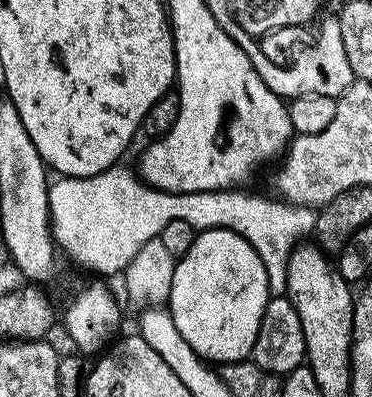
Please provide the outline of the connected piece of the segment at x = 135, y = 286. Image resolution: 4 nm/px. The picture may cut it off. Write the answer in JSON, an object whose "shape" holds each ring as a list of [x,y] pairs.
{"shape":[[[116,165],[93,177],[56,178],[47,188],[47,214],[55,247],[85,270],[115,275],[128,266],[123,283],[135,303],[166,300],[171,288],[176,260],[158,245],[143,247],[150,239],[158,240],[169,221],[181,221],[196,232],[231,231],[239,235],[255,251],[266,278],[279,284],[286,278],[287,258],[302,240],[299,238],[315,230],[315,211],[309,207],[266,203],[255,195],[241,195],[237,189],[177,195],[174,191],[157,191],[132,175],[123,165]]]}

